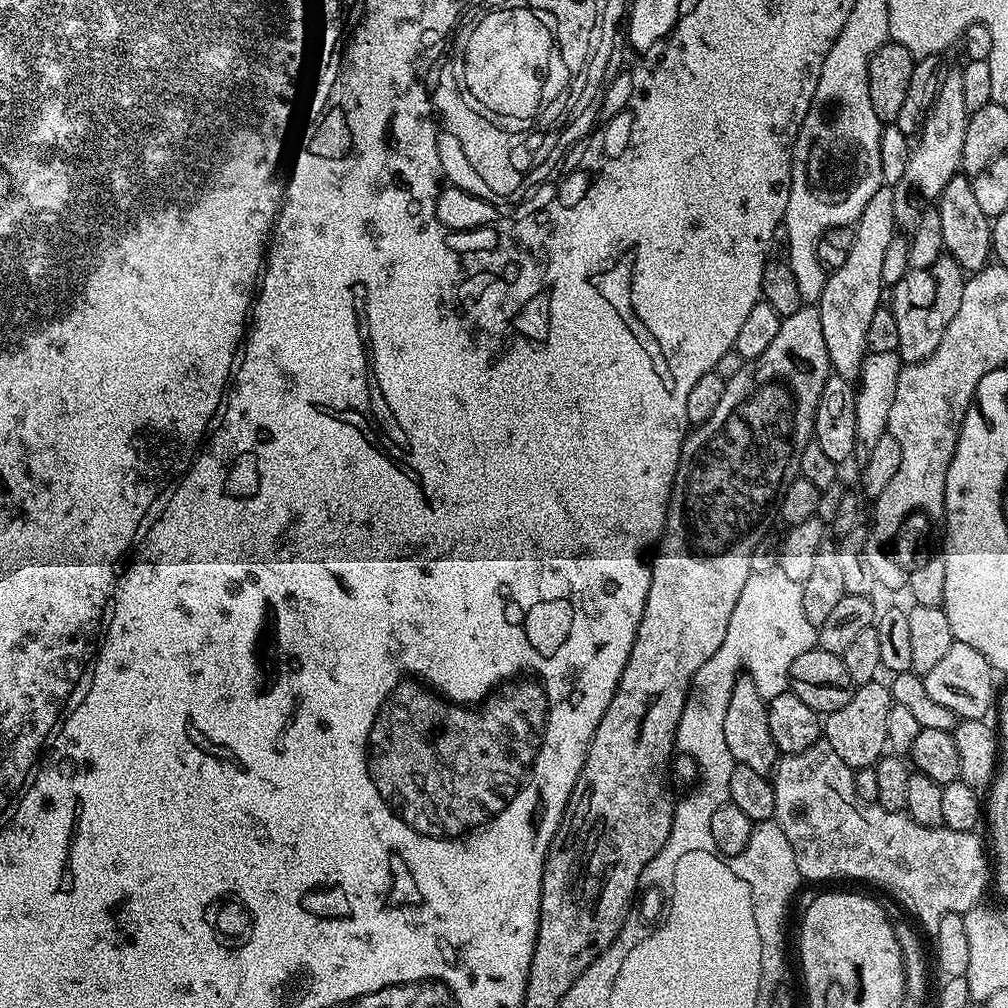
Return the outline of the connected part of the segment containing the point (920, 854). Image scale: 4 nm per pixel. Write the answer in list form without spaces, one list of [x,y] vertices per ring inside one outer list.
[[[821,742],[810,746],[806,750],[802,750],[798,754],[784,754],[776,761],[776,770],[771,777],[774,786],[774,802],[776,803],[776,815],[774,817],[776,823],[782,826],[782,830],[786,834],[786,838],[790,838],[790,846],[794,850],[794,862],[798,862],[798,870],[801,877],[805,881],[808,880],[836,880],[839,876],[845,876],[848,880],[865,880],[868,884],[877,884],[880,888],[885,888],[892,896],[900,899],[900,904],[906,911],[916,911],[916,916],[920,919],[919,927],[921,929],[928,928],[934,930],[938,926],[938,922],[947,912],[966,913],[972,907],[979,905],[985,898],[984,887],[990,884],[990,860],[984,857],[984,848],[980,845],[979,835],[976,832],[959,832],[958,830],[950,830],[943,826],[935,828],[927,828],[918,822],[914,822],[907,811],[903,812],[887,812],[881,808],[879,804],[865,804],[863,800],[858,798],[856,793],[856,777],[853,769],[846,766],[846,762],[842,762],[842,758],[833,756],[832,747],[827,742]]]

